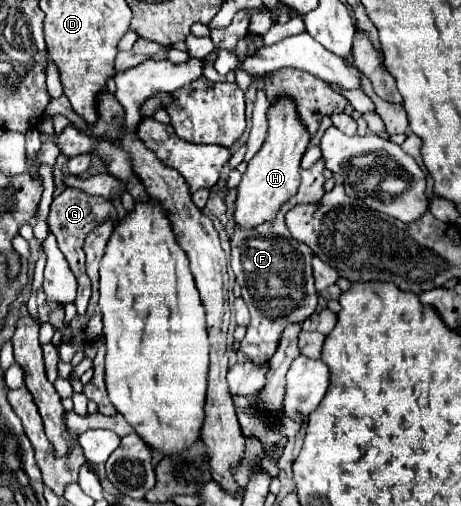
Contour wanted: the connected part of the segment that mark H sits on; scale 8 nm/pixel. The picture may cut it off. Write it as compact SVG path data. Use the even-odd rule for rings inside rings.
M277 97L267 111L267 137L257 155L249 161L247 171L243 173L243 179L239 183L239 193L237 193L237 203L235 203L235 223L239 227L257 227L257 223L263 223L265 219L273 219L277 215L281 203L285 199L293 197L297 193L297 183L301 181L299 177L299 165L301 157L307 151L309 145L309 131L299 119L297 105L289 97Z

